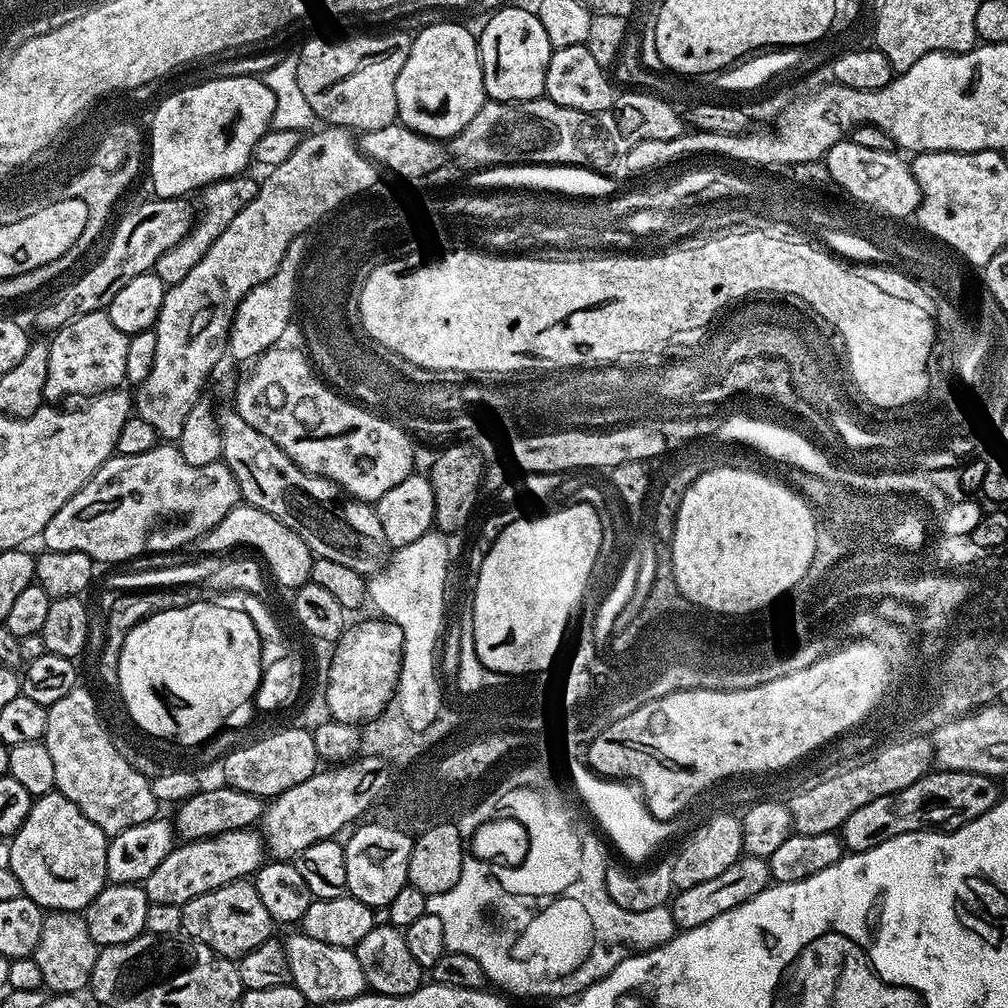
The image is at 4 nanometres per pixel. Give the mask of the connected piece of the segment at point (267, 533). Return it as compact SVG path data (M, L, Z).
M243 502L236 505L230 514L226 514L224 519L217 522L216 527L211 528L208 533L202 534L195 541L195 545L200 547L201 553L204 554L223 554L231 548L250 548L257 552L259 559L272 571L271 579L275 583L286 583L295 589L301 588L306 578L312 575L312 551L302 542L302 538L298 538L294 534L294 530L290 530L286 526L282 526L282 522L278 522L278 518L274 518L270 514L266 514L262 510L258 510L253 504L245 504Z

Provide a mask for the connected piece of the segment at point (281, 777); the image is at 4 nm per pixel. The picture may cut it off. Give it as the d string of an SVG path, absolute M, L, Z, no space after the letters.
M287 726L281 732L272 732L261 740L245 742L224 756L223 783L230 788L237 788L246 794L261 798L274 798L298 782L306 782L318 770L321 763L318 750L314 750L314 738L311 731Z

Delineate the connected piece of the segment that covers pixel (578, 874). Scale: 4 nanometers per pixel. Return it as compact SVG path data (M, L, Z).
M536 796L536 804L528 804L528 812L520 812L520 816L524 816L522 826L529 834L529 852L520 865L516 868L508 868L506 865L491 860L466 858L462 862L462 874L456 885L450 890L446 890L446 894L434 894L428 897L427 911L441 920L442 931L446 933L447 951L470 954L470 958L475 958L478 966L482 966L489 981L497 989L503 990L513 997L567 998L580 995L594 982L606 978L606 974L610 974L610 970L614 970L614 966L618 966L626 958L637 956L639 952L649 952L650 949L657 948L659 944L665 944L675 938L678 929L672 917L671 907L631 912L622 910L622 906L618 906L618 902L614 902L614 898L610 898L610 894L606 890L606 870L610 860L609 857L604 857L604 848L600 845L601 837L595 831L580 832L580 828L572 828L572 824L568 824L568 816L564 816L564 812L556 812L556 808L548 808L548 804L544 804L544 800L540 800L540 796Z

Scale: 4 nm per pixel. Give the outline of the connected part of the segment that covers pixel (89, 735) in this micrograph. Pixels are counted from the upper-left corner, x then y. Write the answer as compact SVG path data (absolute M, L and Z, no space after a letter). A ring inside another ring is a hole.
M84 686L70 690L66 698L58 698L58 702L47 705L47 710L48 721L43 742L54 762L55 791L70 798L70 802L74 802L74 806L78 806L78 810L82 810L82 814L86 814L86 818L90 818L90 822L94 822L94 826L101 828L109 838L117 836L122 830L130 830L130 826L157 819L158 802L154 798L151 779L138 774L138 770L134 770L134 766L130 766L130 762L118 754L109 729L96 713L96 700Z

